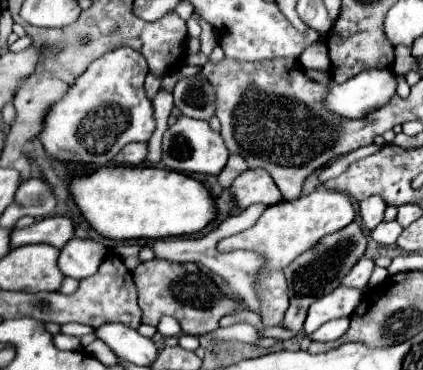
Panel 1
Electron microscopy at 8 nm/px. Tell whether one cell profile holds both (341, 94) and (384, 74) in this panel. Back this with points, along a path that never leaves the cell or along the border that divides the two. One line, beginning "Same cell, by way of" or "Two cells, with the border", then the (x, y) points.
Same cell, by way of (363, 92)

